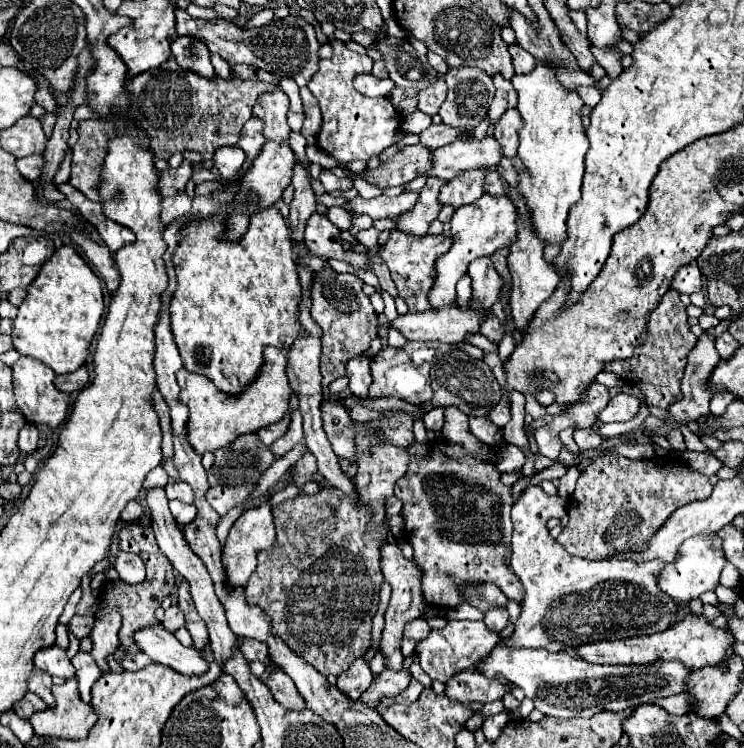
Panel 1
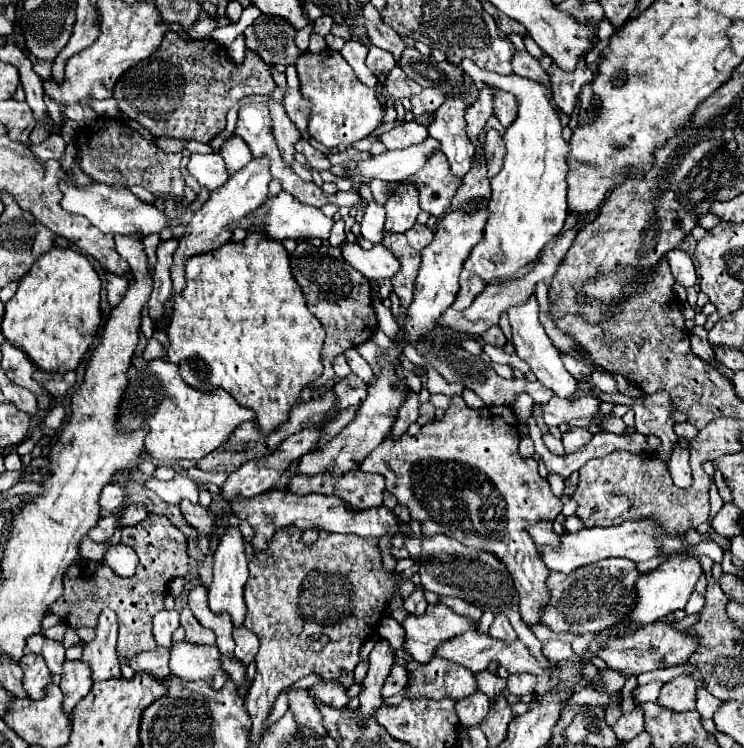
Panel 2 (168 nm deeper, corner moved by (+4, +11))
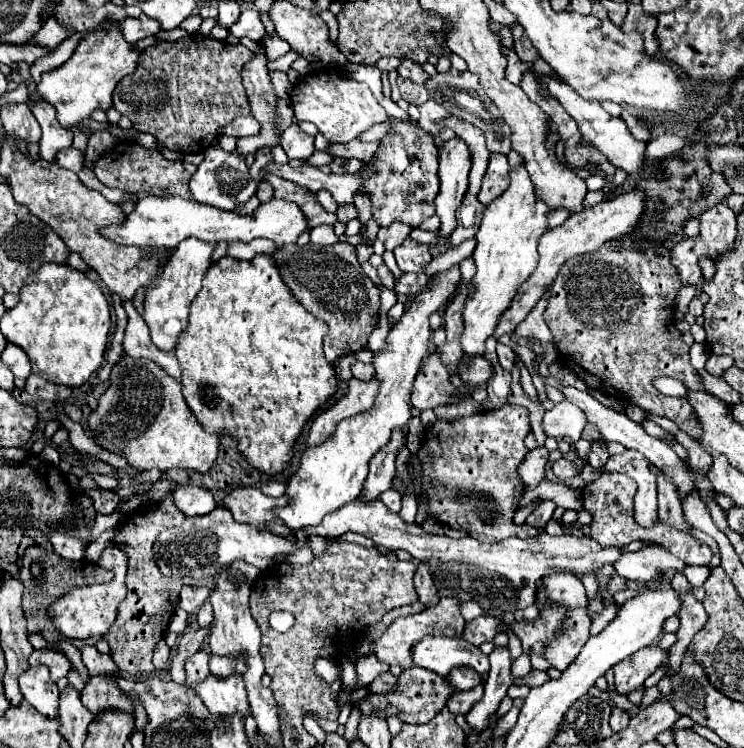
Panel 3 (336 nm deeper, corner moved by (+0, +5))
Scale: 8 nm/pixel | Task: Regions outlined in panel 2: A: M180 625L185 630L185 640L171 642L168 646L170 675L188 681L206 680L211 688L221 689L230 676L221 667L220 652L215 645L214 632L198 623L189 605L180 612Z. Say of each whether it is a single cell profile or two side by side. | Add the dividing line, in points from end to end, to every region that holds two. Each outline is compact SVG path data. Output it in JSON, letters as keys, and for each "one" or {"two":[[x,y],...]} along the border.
{"A":{"two":[[185,639],[193,643],[214,645]]}}

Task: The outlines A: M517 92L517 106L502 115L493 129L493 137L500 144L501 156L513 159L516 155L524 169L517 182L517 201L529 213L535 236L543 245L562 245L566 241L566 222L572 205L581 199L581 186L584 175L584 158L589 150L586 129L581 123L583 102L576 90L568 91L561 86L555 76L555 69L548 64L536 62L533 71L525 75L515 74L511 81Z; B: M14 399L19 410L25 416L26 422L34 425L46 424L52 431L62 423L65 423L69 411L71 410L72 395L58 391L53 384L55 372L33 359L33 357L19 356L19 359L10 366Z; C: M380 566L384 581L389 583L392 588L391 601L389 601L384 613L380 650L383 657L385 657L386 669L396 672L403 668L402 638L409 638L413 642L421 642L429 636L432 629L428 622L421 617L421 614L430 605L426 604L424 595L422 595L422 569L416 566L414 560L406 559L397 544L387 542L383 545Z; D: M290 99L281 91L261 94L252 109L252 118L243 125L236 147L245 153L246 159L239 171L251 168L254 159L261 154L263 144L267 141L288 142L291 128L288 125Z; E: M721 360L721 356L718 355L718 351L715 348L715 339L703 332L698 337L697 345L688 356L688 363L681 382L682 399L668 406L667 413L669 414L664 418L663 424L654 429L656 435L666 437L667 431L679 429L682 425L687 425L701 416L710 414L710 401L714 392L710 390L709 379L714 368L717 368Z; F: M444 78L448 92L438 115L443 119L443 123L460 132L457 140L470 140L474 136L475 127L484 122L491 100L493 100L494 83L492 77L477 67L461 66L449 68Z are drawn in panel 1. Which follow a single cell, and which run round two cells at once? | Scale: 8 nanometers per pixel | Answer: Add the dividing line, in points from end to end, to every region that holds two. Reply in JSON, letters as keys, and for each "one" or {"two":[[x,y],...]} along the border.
{"A":{"two":[[516,108],[522,121],[517,132],[517,154]]},"B":"one","C":{"two":[[420,617],[412,618],[403,627],[404,637]]},"D":{"two":[[252,117],[255,116],[262,123],[262,134],[266,141]]},"E":"one","F":"one"}

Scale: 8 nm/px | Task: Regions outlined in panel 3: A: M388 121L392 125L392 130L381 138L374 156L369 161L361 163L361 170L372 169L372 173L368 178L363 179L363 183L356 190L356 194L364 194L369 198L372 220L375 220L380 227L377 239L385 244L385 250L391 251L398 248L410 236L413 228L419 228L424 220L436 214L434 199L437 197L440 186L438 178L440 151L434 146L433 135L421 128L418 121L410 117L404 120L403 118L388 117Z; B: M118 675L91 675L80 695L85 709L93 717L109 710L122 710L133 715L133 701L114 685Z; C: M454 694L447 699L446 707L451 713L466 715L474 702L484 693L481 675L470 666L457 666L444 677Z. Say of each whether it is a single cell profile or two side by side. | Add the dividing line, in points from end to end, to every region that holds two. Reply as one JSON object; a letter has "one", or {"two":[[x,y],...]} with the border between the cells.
{"A":{"two":[[380,227],[384,227],[395,220],[405,223],[412,228]]},"B":"one","C":{"two":[[481,684],[478,683],[470,689],[454,693]]}}

